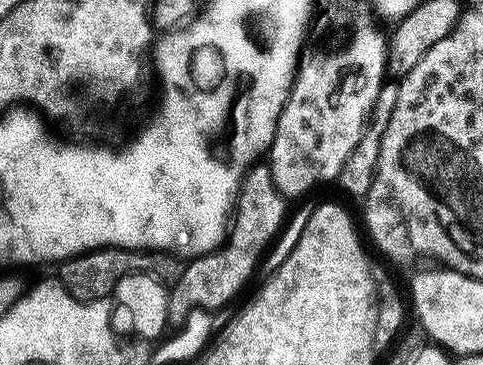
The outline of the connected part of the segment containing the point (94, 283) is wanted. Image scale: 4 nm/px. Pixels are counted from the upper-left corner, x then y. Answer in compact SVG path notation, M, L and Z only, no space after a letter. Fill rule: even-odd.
M99 248L96 252L84 252L81 256L74 256L68 260L62 261L58 265L59 273L57 273L57 279L62 284L70 296L77 298L81 302L88 304L94 300L108 299L114 293L117 282L121 278L125 278L131 272L150 272L157 274L159 279L168 286L174 286L176 282L181 278L183 269L185 267L184 261L178 255L175 254L160 254L152 252L150 250L128 250L126 248Z

